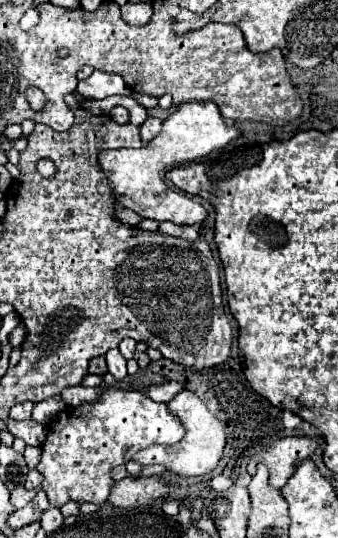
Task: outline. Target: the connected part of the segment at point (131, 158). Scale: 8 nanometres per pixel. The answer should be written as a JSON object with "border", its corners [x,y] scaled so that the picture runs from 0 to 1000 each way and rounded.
{"border":[[[544,190],[485,223],[479,245],[438,268],[408,279],[349,275],[349,279],[302,279],[290,283],[290,301],[331,342],[349,379],[408,394],[420,405],[450,405],[467,413],[503,409],[515,416],[592,416],[615,394],[609,387],[568,372],[562,364],[503,353],[485,338],[485,323],[521,312],[527,305],[550,305],[586,294],[604,294],[686,260],[698,260],[716,245],[704,238],[669,234],[651,204],[633,190]]]}

